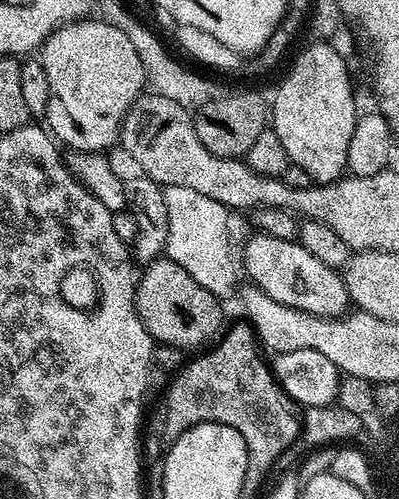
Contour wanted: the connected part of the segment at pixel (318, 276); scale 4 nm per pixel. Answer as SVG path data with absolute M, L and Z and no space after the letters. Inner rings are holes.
M259 231L254 235L247 239L242 257L240 253L240 265L246 268L250 276L247 277L249 284L272 295L276 303L284 303L317 317L340 317L351 308L352 302L339 270L320 263L316 255L308 255L308 251L297 240L285 241Z

